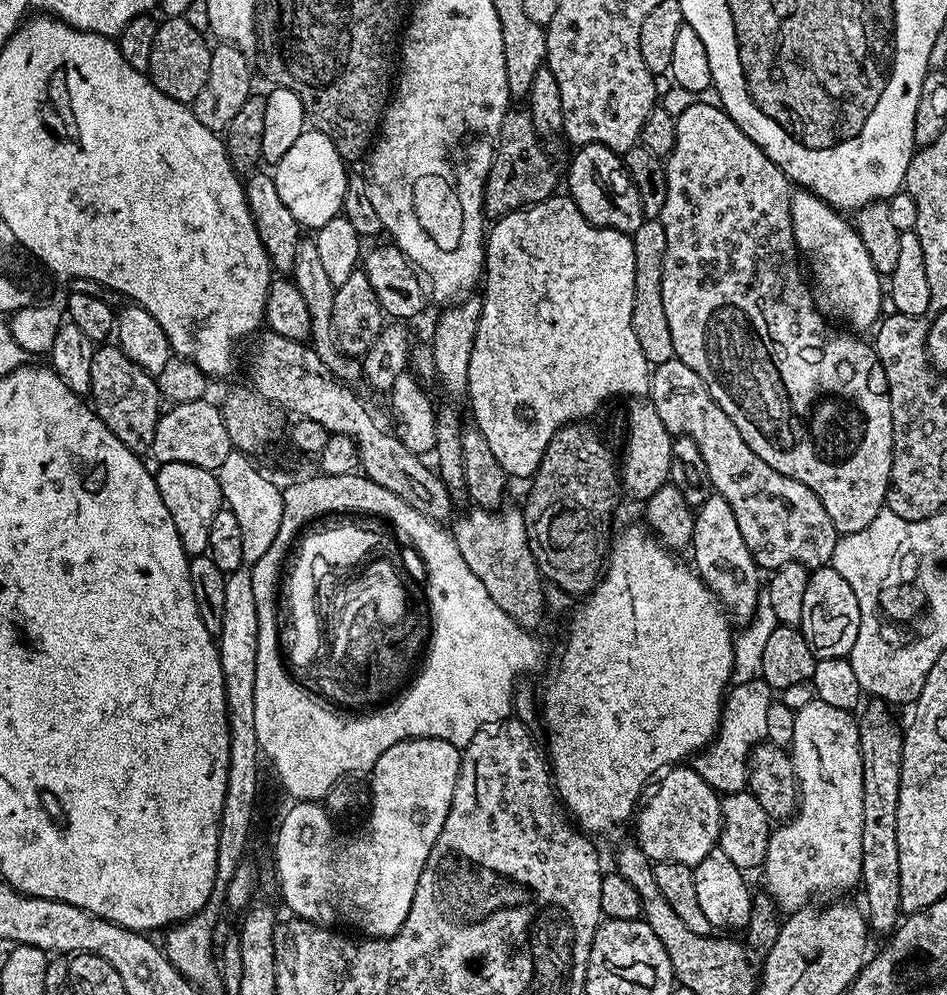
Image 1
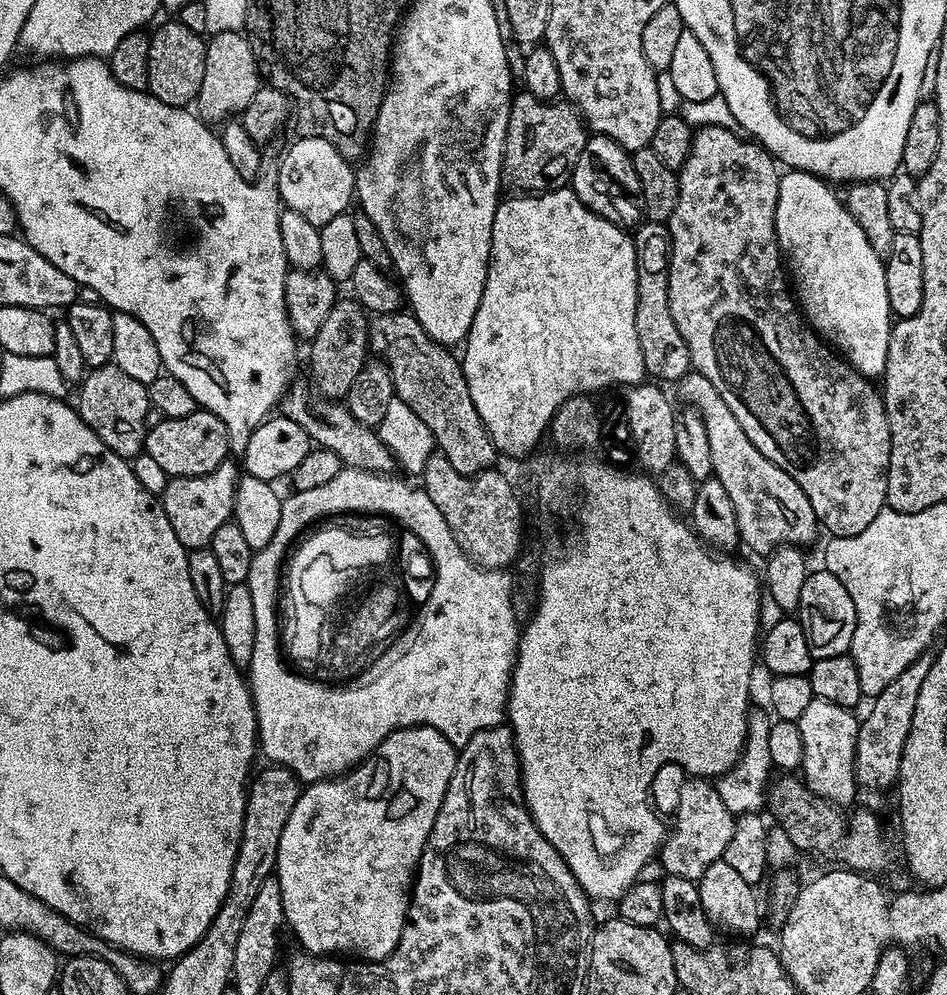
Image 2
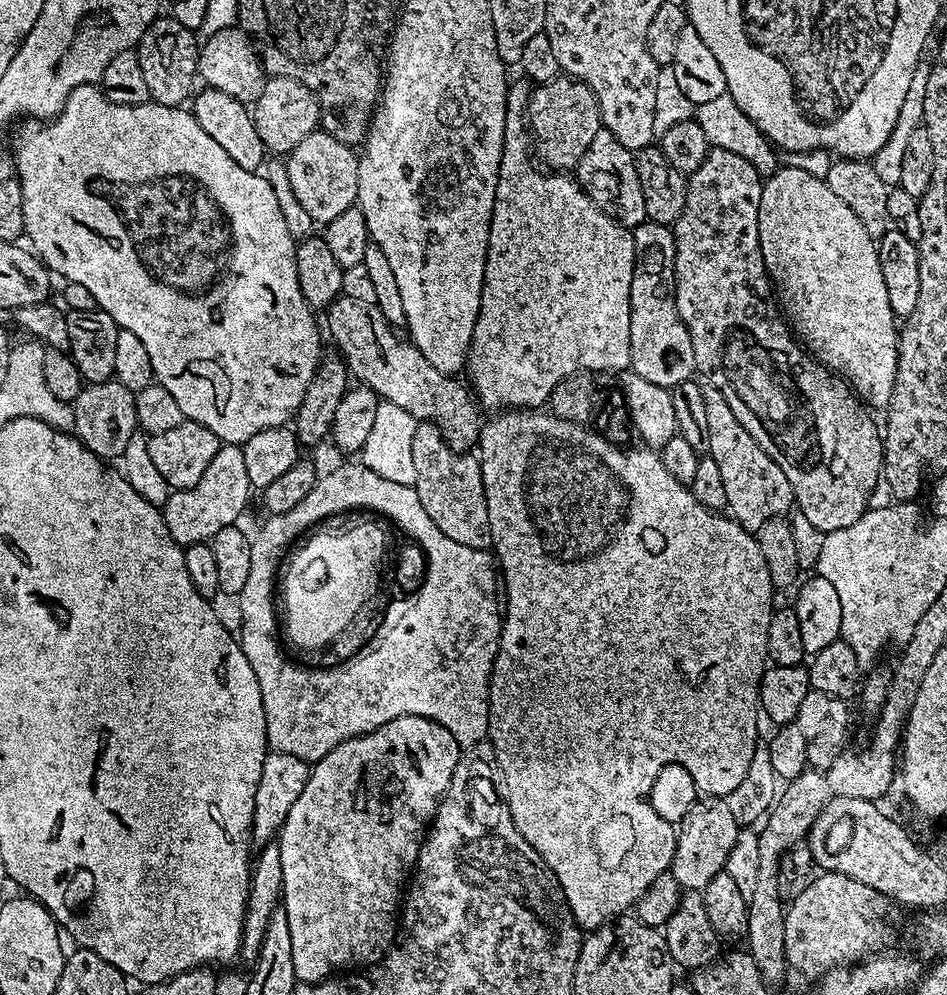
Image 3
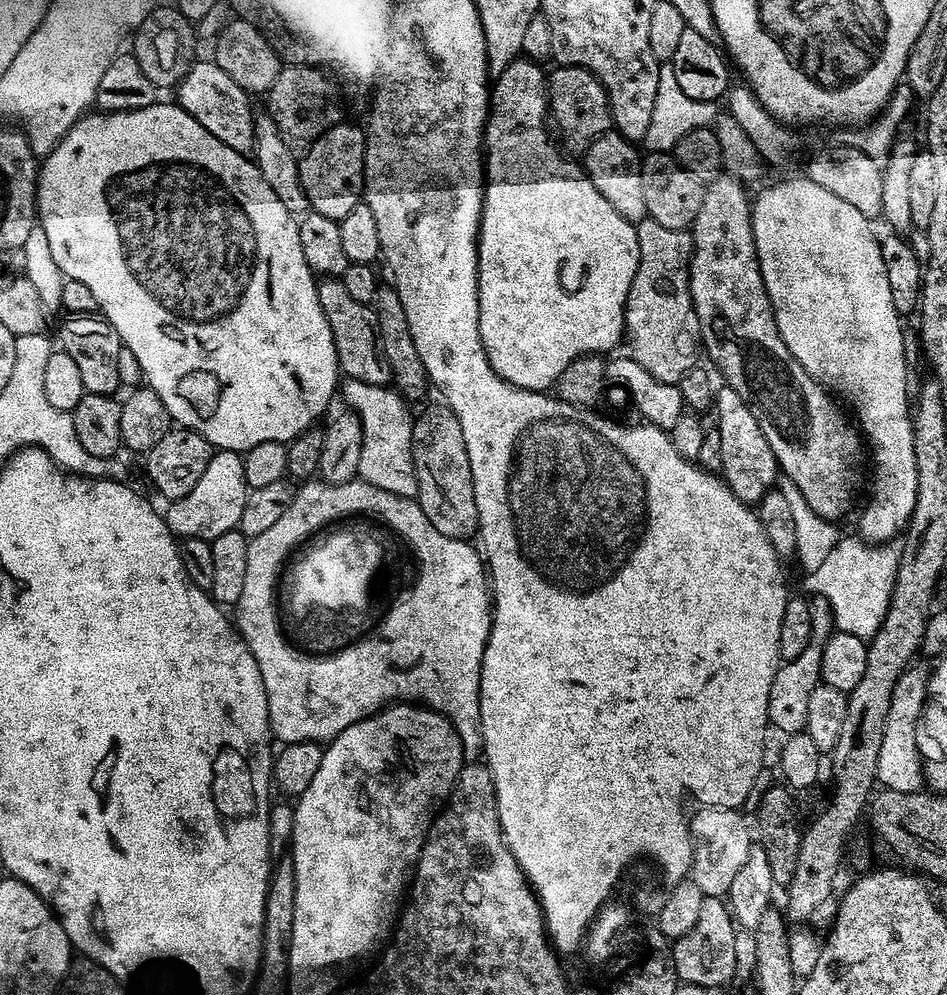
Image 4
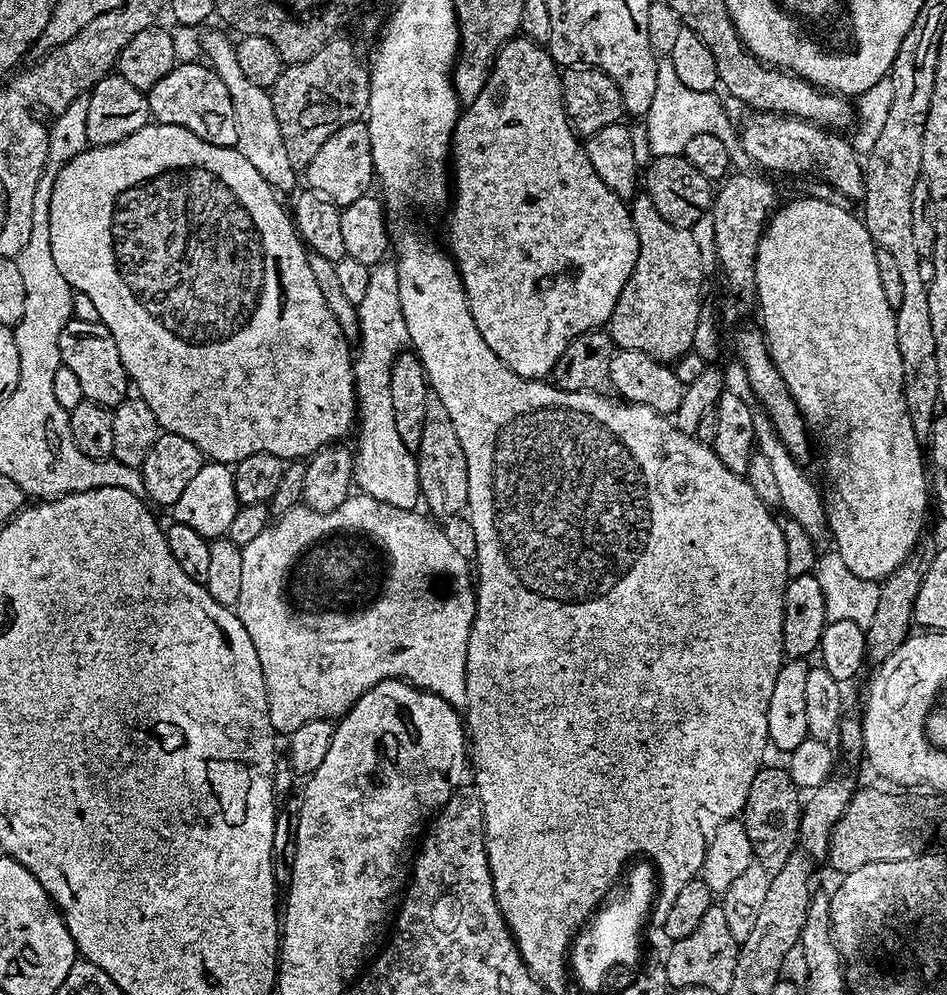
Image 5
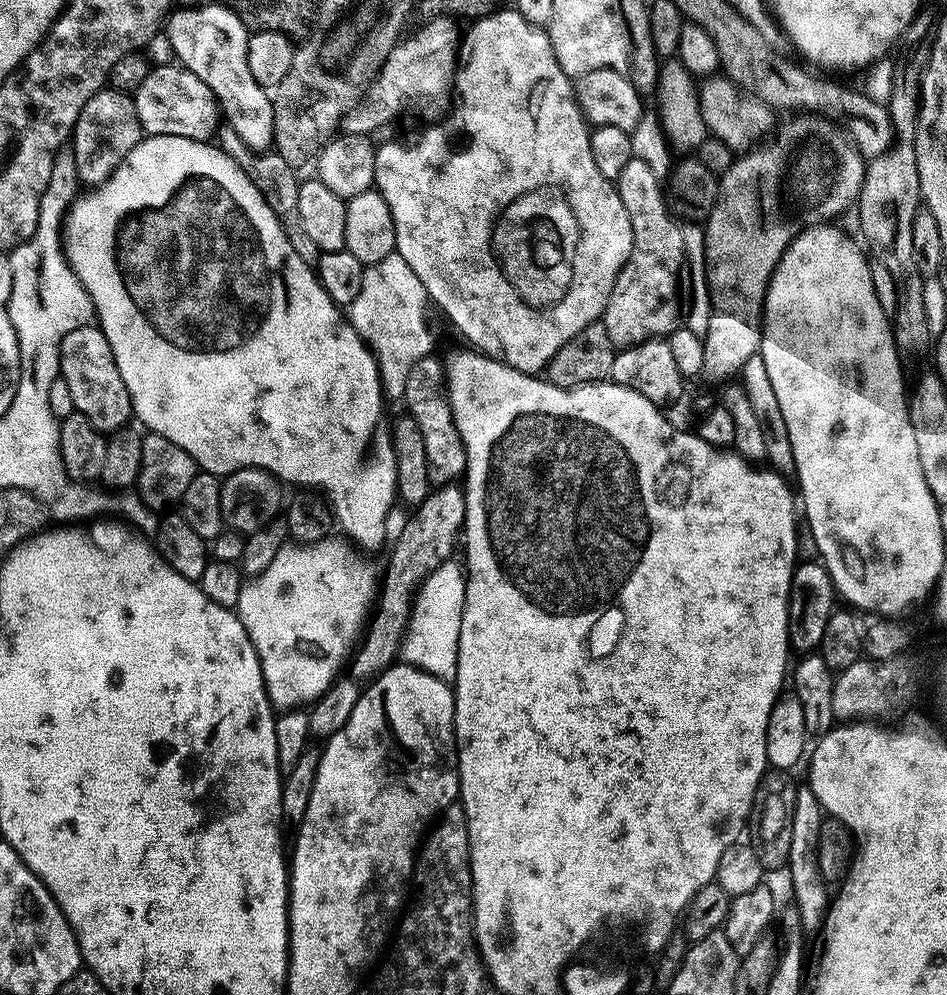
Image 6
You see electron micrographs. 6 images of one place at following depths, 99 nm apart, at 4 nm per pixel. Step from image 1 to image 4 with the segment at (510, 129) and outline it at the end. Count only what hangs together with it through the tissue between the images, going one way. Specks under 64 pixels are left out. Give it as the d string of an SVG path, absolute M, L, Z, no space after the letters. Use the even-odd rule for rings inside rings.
M556 66L553 69L542 80L542 120L550 133L551 143L569 161L576 162L586 146L590 146L590 142L594 142L594 138L598 138L598 134L602 134L609 127L608 103L598 82L586 70L567 66Z

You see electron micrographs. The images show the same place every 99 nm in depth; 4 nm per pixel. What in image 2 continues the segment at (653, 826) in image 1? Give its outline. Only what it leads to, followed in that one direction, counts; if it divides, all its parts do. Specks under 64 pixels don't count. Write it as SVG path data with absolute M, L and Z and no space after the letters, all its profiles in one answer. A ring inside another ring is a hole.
M688 778L688 781L681 786L680 797L676 800L676 821L670 824L670 831L665 835L663 844L660 845L658 864L660 860L661 866L665 868L663 871L667 875L700 881L706 868L723 857L726 842L730 842L730 834L734 834L735 825L734 816L726 808L713 785L704 778Z

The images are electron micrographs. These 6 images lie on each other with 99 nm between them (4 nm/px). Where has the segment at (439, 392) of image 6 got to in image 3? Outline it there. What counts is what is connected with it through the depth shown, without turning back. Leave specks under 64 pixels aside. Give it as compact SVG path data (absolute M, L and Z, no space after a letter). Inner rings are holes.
M427 422L416 425L413 453L416 471L414 487L434 526L438 526L446 538L462 542L462 546L484 548L489 539L488 511L479 459L466 452L456 452L442 438L438 426Z

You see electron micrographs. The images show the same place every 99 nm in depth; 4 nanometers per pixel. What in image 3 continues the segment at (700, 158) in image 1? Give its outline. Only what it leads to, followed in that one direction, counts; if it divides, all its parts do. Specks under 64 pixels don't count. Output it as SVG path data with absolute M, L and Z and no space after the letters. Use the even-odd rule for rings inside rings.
M712 148L706 154L705 160L691 175L687 177L688 193L686 206L682 206L682 214L676 220L674 231L676 234L676 305L678 314L690 334L690 342L694 346L696 359L696 372L708 379L707 383L716 388L726 398L730 410L734 410L734 418L746 426L746 430L762 446L762 450L786 474L786 482L792 487L792 499L799 512L806 516L811 525L822 532L842 530L846 526L854 526L858 518L867 512L870 507L868 499L872 496L876 484L881 483L882 469L884 466L884 442L881 429L872 421L873 413L869 411L863 400L852 391L847 380L836 375L835 372L824 367L819 360L813 358L798 343L791 327L786 323L777 301L774 299L774 289L768 279L768 271L762 258L760 239L758 238L758 210L762 202L764 180L755 166L751 165L740 154L731 150Z

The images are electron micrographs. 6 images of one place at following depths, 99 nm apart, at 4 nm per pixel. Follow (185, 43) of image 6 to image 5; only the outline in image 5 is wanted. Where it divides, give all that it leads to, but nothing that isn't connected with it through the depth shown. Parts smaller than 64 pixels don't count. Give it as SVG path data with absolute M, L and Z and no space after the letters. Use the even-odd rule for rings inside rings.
M227 31L224 32L206 33L204 52L208 55L206 60L212 71L218 74L218 78L222 78L226 90L230 90L230 98L234 102L234 114L238 122L236 148L239 155L243 156L245 164L251 166L253 172L258 173L260 178L268 183L269 188L280 194L292 191L295 193L298 170L290 166L290 154L286 154L286 142L282 142L282 130L278 130L278 118L274 115L269 89L254 86L254 82L246 78L242 66L238 66L236 44L231 40L233 37Z

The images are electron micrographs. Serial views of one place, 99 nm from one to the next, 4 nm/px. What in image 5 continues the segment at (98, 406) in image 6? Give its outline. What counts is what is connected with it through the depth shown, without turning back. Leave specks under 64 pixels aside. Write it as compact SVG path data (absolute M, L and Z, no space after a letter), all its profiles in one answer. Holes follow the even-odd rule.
M69 320L58 338L61 365L76 379L80 396L95 404L103 404L112 410L130 396L128 372L122 366L118 346L106 325L100 322ZM129 388L129 392L128 392Z

